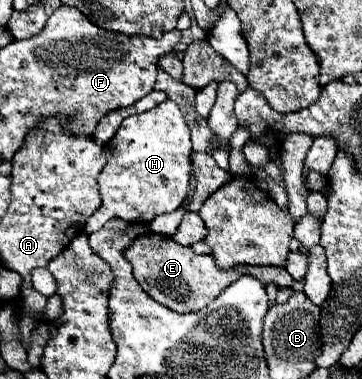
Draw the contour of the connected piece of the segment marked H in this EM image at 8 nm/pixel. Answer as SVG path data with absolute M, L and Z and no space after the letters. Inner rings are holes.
M165 99L151 111L127 117L115 137L103 147L107 165L99 175L101 207L85 223L85 233L101 231L113 217L129 223L151 223L161 213L173 213L189 191L191 141L181 109Z

